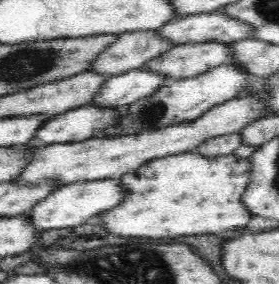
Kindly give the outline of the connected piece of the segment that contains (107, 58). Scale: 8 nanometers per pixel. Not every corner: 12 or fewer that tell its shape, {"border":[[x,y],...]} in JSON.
{"border":[[154,31],[116,36],[84,72],[105,79],[169,48]]}

